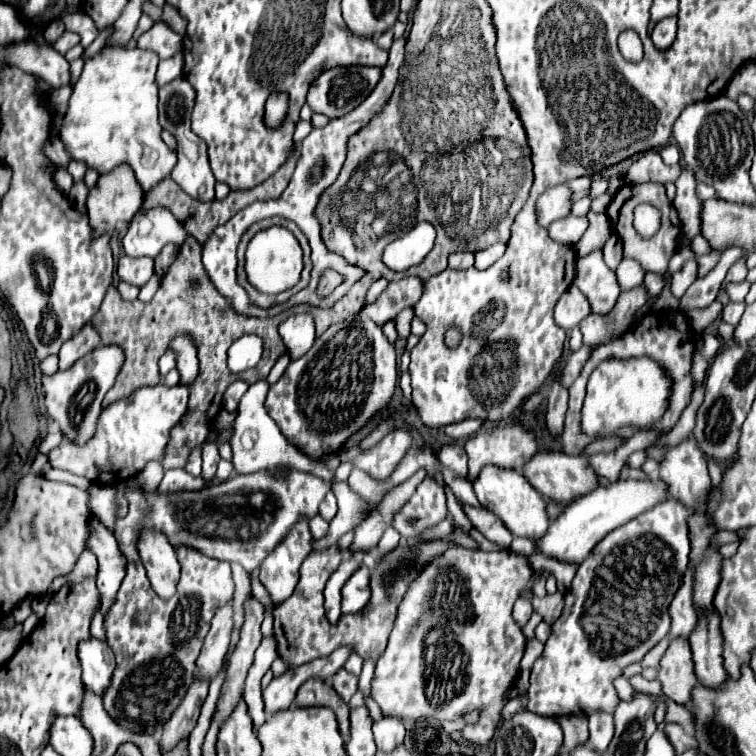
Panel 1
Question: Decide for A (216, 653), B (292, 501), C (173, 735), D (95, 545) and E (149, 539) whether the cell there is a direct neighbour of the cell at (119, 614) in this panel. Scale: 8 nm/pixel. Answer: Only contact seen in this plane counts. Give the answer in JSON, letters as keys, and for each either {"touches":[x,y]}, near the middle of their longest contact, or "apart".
{"A":{"touches":[209,628]},"B":{"touches":[203,554]},"C":{"touches":[173,712]},"D":{"touches":[117,592]},"E":{"touches":[176,585]}}

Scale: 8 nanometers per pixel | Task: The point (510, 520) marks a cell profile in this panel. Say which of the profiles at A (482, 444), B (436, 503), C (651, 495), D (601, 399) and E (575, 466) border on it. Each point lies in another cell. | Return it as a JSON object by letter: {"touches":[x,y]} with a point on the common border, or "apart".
{"A":{"touches":[497,467]},"B":"apart","C":{"touches":[534,537]},"D":"apart","E":{"touches":[533,486]}}

